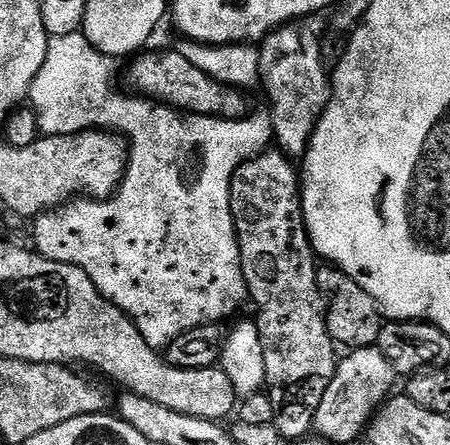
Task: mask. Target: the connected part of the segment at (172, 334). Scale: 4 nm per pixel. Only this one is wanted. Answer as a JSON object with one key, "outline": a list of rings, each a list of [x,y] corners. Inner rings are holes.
{"outline":[[[81,32],[76,34],[68,34],[62,38],[50,38],[49,47],[47,48],[47,60],[43,64],[43,68],[39,68],[39,76],[35,76],[33,81],[33,87],[29,90],[28,101],[31,103],[32,110],[37,113],[37,119],[39,120],[39,128],[41,129],[42,135],[45,136],[67,136],[68,134],[82,134],[84,130],[108,130],[110,132],[116,132],[125,139],[129,147],[129,164],[125,167],[125,178],[121,181],[120,186],[117,187],[116,194],[112,198],[107,198],[104,200],[98,200],[95,198],[86,198],[84,196],[65,203],[64,206],[52,211],[46,212],[44,214],[37,215],[36,218],[32,219],[31,226],[33,226],[33,242],[32,245],[35,247],[36,253],[42,254],[45,258],[50,258],[56,262],[66,262],[72,266],[78,266],[83,272],[87,272],[87,276],[95,284],[95,288],[98,292],[111,304],[115,304],[125,313],[125,315],[133,321],[135,328],[139,328],[139,332],[143,332],[143,340],[147,340],[147,344],[151,344],[154,350],[161,352],[164,351],[166,346],[171,344],[171,340],[175,340],[179,336],[183,336],[183,332],[187,332],[191,328],[199,328],[203,324],[211,324],[216,322],[218,324],[224,323],[224,318],[229,318],[237,309],[240,308],[244,302],[247,302],[249,298],[249,289],[245,283],[245,277],[243,276],[243,268],[241,267],[241,257],[239,256],[239,244],[237,243],[237,233],[235,232],[235,224],[233,223],[233,217],[231,216],[231,180],[235,176],[235,172],[239,167],[241,167],[246,158],[253,158],[256,154],[261,153],[262,150],[266,149],[267,142],[261,134],[248,134],[245,130],[229,130],[230,123],[228,121],[219,118],[208,118],[205,114],[190,114],[184,110],[177,110],[173,106],[165,106],[162,102],[154,102],[152,98],[143,98],[138,96],[136,93],[128,92],[129,94],[124,94],[123,91],[117,90],[117,66],[118,64],[112,57],[105,55],[103,52],[95,49],[85,35]],[[196,154],[201,154],[201,163],[197,166],[197,175],[193,178],[193,183],[190,184],[187,179],[185,179],[185,169],[189,166],[189,161],[192,160]]]}

